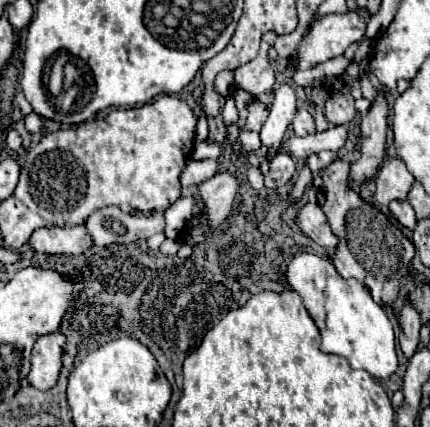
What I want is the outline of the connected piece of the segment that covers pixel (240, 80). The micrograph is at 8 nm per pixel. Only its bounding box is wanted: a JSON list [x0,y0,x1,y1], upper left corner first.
[235,33,277,97]

